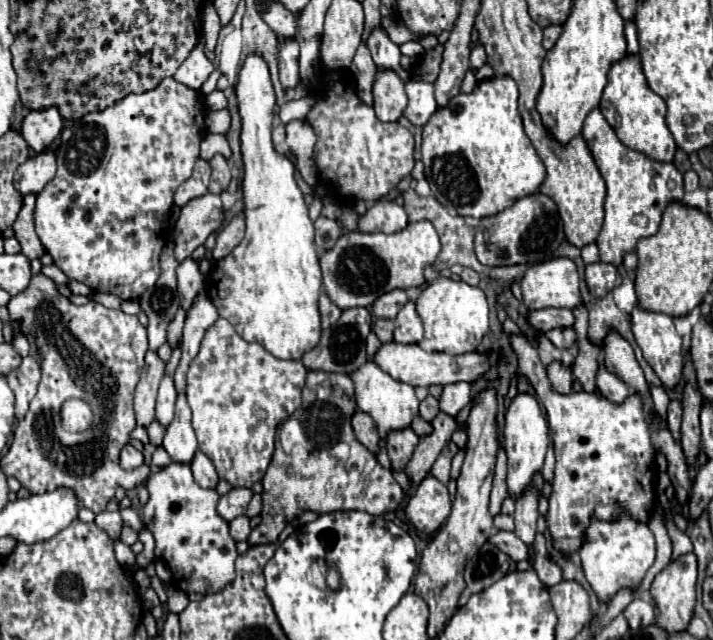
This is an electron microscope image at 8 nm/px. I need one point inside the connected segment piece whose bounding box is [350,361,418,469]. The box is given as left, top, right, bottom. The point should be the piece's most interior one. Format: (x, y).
(392, 404)

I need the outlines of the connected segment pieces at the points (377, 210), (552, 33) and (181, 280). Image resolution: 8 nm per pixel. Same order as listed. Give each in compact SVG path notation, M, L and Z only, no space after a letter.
M376 201L364 217L360 217L360 231L366 233L398 233L408 225L408 215L396 201Z
M548 25L544 29L544 49L552 49L554 43L558 41L560 33L562 33L562 27L560 25Z
M188 257L178 265L178 295L180 295L180 305L184 309L190 309L194 297L204 289L204 277L198 271L198 263Z

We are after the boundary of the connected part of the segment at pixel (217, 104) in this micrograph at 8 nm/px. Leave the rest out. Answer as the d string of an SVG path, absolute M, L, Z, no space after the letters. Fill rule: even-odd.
M214 89L214 91L212 91L208 97L206 97L206 103L208 103L208 107L210 107L212 111L224 109L224 107L228 105L226 95L224 95L224 91L220 91L220 89Z

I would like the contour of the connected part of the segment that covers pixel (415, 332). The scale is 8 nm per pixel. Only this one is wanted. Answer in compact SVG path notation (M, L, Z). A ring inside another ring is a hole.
M408 301L398 317L394 319L394 341L396 343L420 343L422 335L424 335L424 327L422 327L422 319L416 313L416 305L412 301Z

